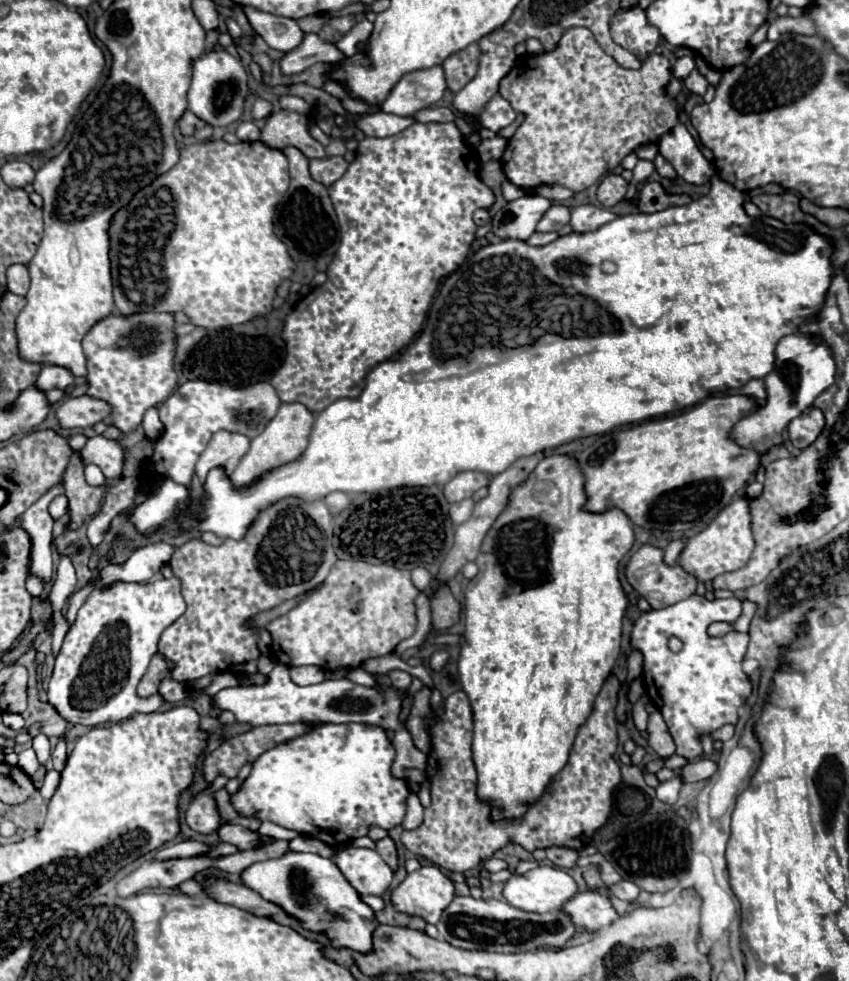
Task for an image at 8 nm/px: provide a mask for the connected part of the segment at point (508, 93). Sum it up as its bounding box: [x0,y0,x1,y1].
[500,28,678,192]

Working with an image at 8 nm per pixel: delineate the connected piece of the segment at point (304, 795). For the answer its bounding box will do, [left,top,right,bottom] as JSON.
[230,724,410,848]

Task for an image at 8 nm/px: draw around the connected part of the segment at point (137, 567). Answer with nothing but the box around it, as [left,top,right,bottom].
[98,542,174,586]

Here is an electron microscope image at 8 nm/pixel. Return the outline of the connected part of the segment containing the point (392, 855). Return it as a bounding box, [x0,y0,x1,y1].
[376,836,398,872]

